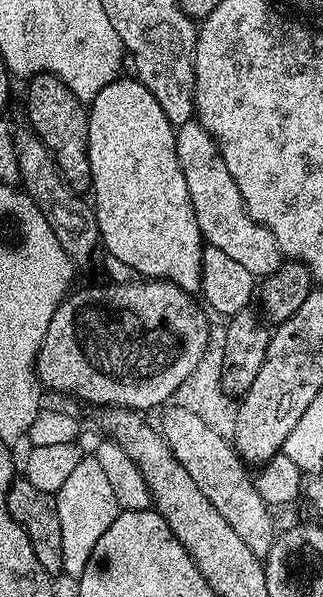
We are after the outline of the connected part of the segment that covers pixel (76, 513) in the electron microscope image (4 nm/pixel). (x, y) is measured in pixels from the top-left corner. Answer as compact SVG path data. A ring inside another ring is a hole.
M94 455L83 456L54 496L62 528L63 574L76 581L86 569L86 563L93 554L95 544L98 543L107 527L110 527L117 518L120 510L109 480Z

